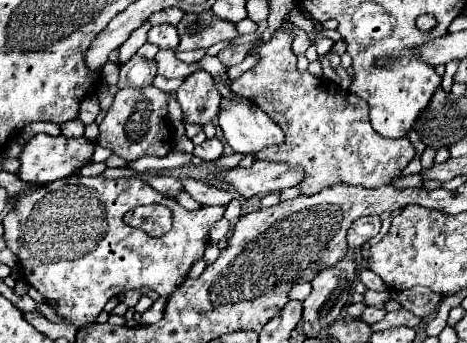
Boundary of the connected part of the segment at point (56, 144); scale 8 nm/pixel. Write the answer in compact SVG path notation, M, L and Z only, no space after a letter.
M39 133L23 145L23 149L17 157L21 161L17 177L23 181L31 181L31 183L51 183L51 181L57 181L57 179L63 179L63 177L69 177L71 173L75 173L79 167L83 167L85 163L91 161L91 155L93 155L93 145L85 137L67 139L65 135L51 137L51 135Z

